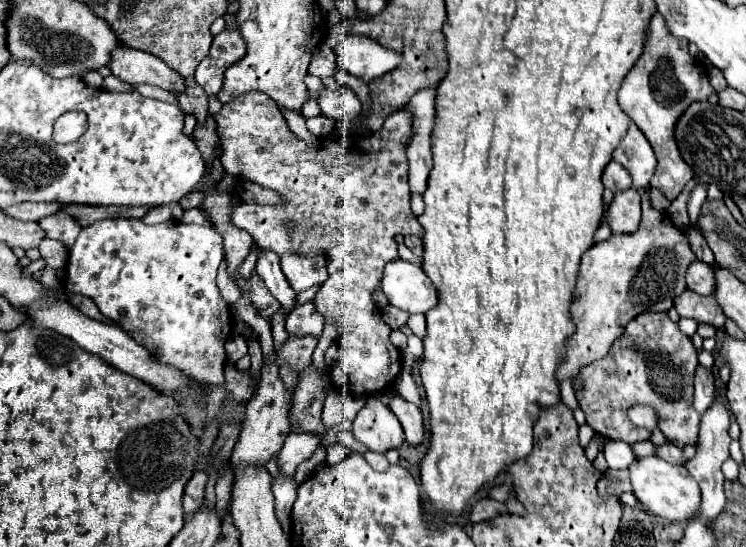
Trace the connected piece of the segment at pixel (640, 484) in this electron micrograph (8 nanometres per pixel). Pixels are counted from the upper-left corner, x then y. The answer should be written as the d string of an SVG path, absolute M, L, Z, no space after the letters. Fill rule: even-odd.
M656 456L636 458L630 464L630 478L636 498L656 516L668 520L668 522L686 522L690 520L698 508L700 508L700 488L694 482L694 478L686 472L684 466L672 466L664 460L658 460Z

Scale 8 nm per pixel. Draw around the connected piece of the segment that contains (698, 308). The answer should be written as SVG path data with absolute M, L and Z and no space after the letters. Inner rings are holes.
M684 290L676 300L674 300L674 308L680 316L684 318L692 318L696 322L704 322L716 328L722 328L726 322L726 316L720 312L716 300L712 296L700 296L696 292Z

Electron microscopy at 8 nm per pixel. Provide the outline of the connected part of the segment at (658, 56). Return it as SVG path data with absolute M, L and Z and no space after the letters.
M654 14L646 48L634 68L624 78L618 92L618 102L654 148L658 166L650 180L650 186L658 188L668 200L674 200L682 192L684 184L694 176L692 168L680 156L678 144L674 140L674 126L692 102L704 102L712 92L714 88L710 86L710 82L704 82L696 60L688 54L688 42L676 38L666 28L662 14Z

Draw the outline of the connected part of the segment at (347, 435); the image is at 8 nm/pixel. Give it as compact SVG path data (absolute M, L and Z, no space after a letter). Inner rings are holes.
M350 430L338 432L336 434L336 442L342 444L342 446L346 446L346 448L350 448L352 452L358 452L358 454L368 452L368 448L364 448L364 444L358 444L358 442L354 440L354 436Z

